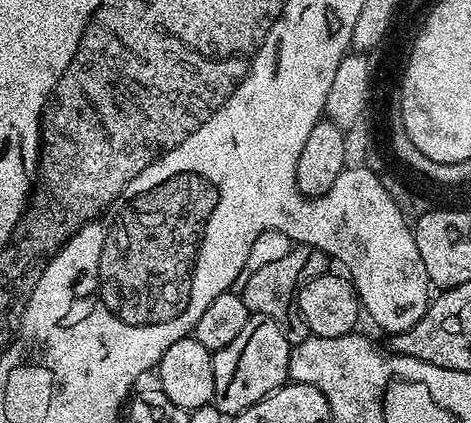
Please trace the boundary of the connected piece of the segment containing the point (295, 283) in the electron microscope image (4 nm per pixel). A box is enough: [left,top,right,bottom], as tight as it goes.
[242,244,329,346]

